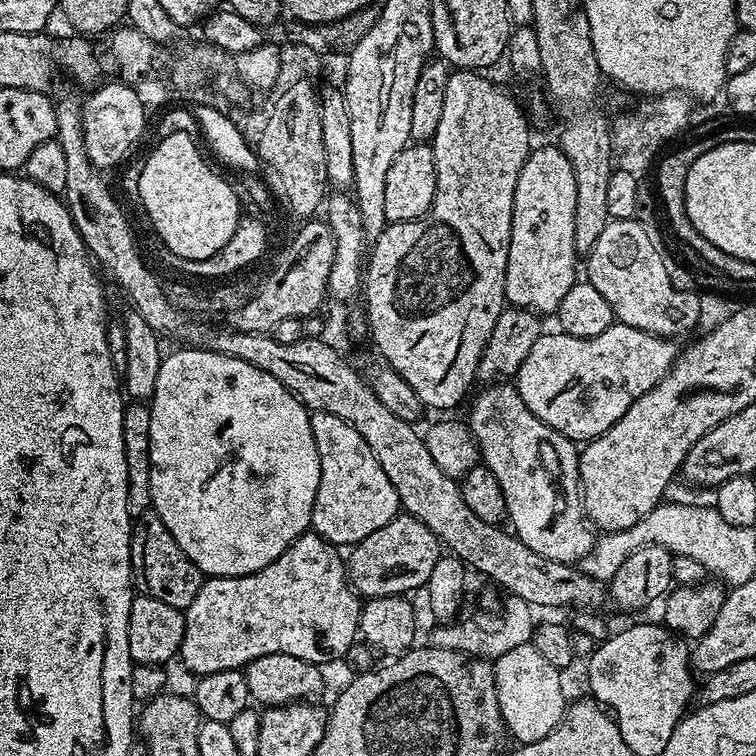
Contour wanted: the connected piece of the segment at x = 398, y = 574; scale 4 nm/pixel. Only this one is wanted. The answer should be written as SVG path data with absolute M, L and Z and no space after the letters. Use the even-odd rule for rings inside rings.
M398 514L382 530L374 530L370 538L362 538L362 542L351 545L346 556L348 583L356 589L361 597L402 596L412 594L415 588L423 589L430 578L431 570L442 555L442 545L439 538L432 533L430 526L418 522L418 518L407 514Z

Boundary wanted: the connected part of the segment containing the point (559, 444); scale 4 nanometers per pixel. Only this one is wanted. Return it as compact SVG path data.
M492 382L484 386L484 389L477 394L476 401L473 402L468 416L466 415L466 423L472 429L476 444L480 447L483 467L489 468L494 474L494 478L498 478L498 486L502 486L502 498L506 498L506 520L507 523L512 523L510 528L514 535L526 546L530 546L530 550L534 550L534 554L542 554L542 558L550 558L554 562L570 565L583 561L592 548L592 543L596 541L597 533L594 531L592 521L584 513L584 498L580 495L580 452L573 440L558 434L558 430L546 426L546 422L539 420L526 406L526 402L522 402L522 394L518 394L515 383L512 382Z

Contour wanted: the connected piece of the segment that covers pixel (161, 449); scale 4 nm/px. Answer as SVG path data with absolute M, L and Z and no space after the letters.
M180 348L163 357L158 370L158 382L154 382L154 394L150 401L150 498L151 511L162 518L166 530L182 546L182 554L198 566L198 570L205 577L214 576L245 576L262 570L262 566L270 566L282 550L286 550L292 543L309 531L312 523L312 507L314 498L318 494L320 481L320 463L318 450L312 437L312 417L309 409L293 392L286 390L278 378L266 374L266 370L258 370L258 366L250 366L242 358L230 357L225 353L218 353L202 348Z

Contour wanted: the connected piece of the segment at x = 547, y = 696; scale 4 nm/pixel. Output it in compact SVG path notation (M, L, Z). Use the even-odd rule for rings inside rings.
M529 642L528 680L524 680L524 676L512 676L512 680L508 680L508 688L496 688L500 714L509 737L512 735L520 744L536 744L559 726L566 707L560 676L561 669L550 666L550 662L546 662L546 658L542 658L542 654L538 654L536 647Z

